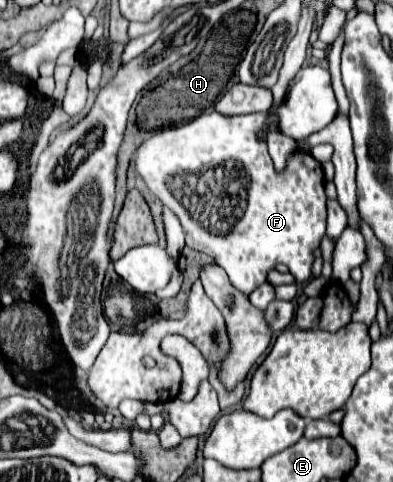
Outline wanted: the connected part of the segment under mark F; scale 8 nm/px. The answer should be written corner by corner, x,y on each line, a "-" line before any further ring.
216,111
212,113
202,113
200,117
192,119
192,121
186,121
178,127
168,127
168,129
162,129
162,131
156,131
150,139
146,139
138,151
136,151
136,173
144,179
146,187
166,205
170,207
182,227
184,227
184,233
186,233
186,245
196,249
196,251
202,251
206,255
210,255
230,277
230,283
242,291
244,295
250,295
258,285
262,285
266,281
266,273
270,269
274,269
278,263
284,263
288,267
289,272
294,275
296,283
304,283
310,279
310,265
314,261
314,255
312,251
318,249
324,233
326,233
326,195
324,195
324,173
322,173
322,167
320,163
308,155
308,153
302,153
302,151
296,151
290,155
288,159
288,165
284,169
284,173
276,173
274,171
274,165
272,165
272,159
268,155
268,149
264,147
264,143
258,139
258,131
262,129
264,125
264,113
252,113
252,115
236,115
236,117
224,117

